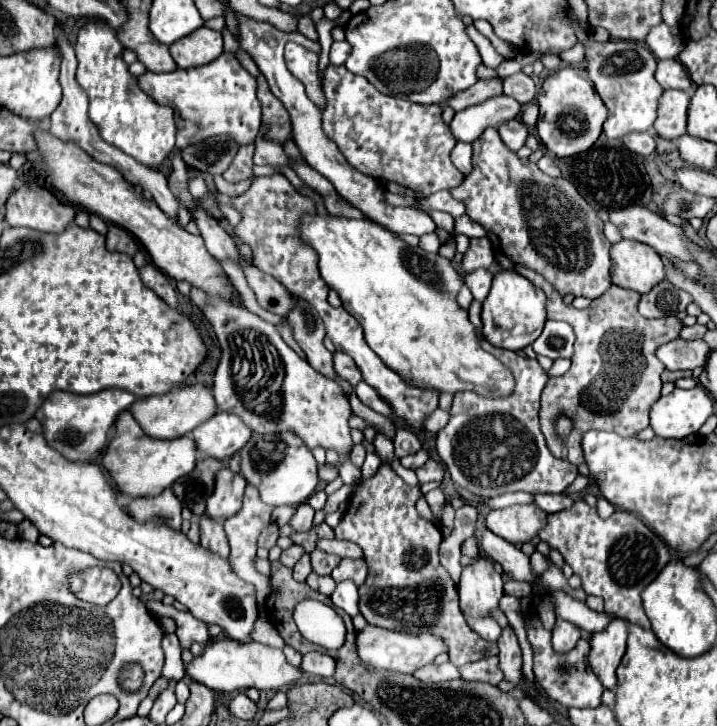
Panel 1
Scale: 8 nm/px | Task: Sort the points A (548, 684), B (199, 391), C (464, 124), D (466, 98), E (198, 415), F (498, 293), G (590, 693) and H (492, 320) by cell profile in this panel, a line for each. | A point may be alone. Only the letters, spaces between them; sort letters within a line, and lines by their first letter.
A G
B E
C
D
F H

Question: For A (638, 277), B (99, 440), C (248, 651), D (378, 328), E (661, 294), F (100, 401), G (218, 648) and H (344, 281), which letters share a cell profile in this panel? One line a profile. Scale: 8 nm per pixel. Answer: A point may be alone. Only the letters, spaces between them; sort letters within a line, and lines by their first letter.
A
B F
C G
D H
E

